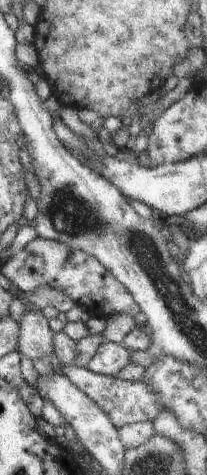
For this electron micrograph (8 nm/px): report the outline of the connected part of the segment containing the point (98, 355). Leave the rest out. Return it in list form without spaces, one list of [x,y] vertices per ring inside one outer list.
[[[107,342],[100,344],[94,356],[86,364],[86,368],[100,375],[114,377],[118,370],[122,370],[128,364],[133,364],[128,349],[116,343]]]

